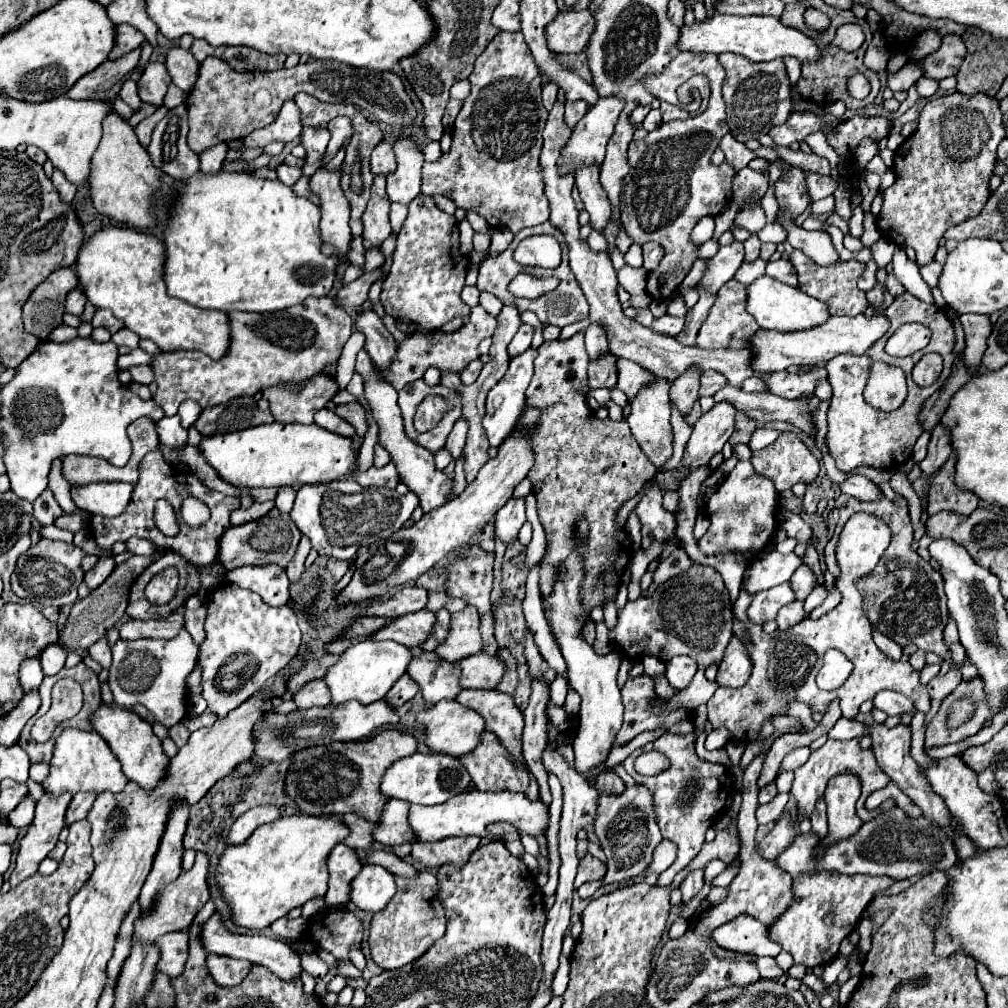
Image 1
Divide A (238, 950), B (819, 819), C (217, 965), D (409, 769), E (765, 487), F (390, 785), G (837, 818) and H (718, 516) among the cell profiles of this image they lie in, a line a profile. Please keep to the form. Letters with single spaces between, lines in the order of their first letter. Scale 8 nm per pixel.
A
B
C
D F
E H
G

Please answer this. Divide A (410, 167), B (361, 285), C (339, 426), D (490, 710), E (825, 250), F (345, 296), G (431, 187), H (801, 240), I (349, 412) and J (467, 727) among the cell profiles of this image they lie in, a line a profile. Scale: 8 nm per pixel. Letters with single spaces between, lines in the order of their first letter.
A
B F
C
D
E H
G
I
J

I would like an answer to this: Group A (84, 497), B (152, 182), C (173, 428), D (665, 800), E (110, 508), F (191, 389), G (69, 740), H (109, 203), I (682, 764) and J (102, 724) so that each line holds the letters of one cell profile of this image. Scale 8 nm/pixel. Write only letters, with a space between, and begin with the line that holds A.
A E
B H
C
D I
F
G
J

